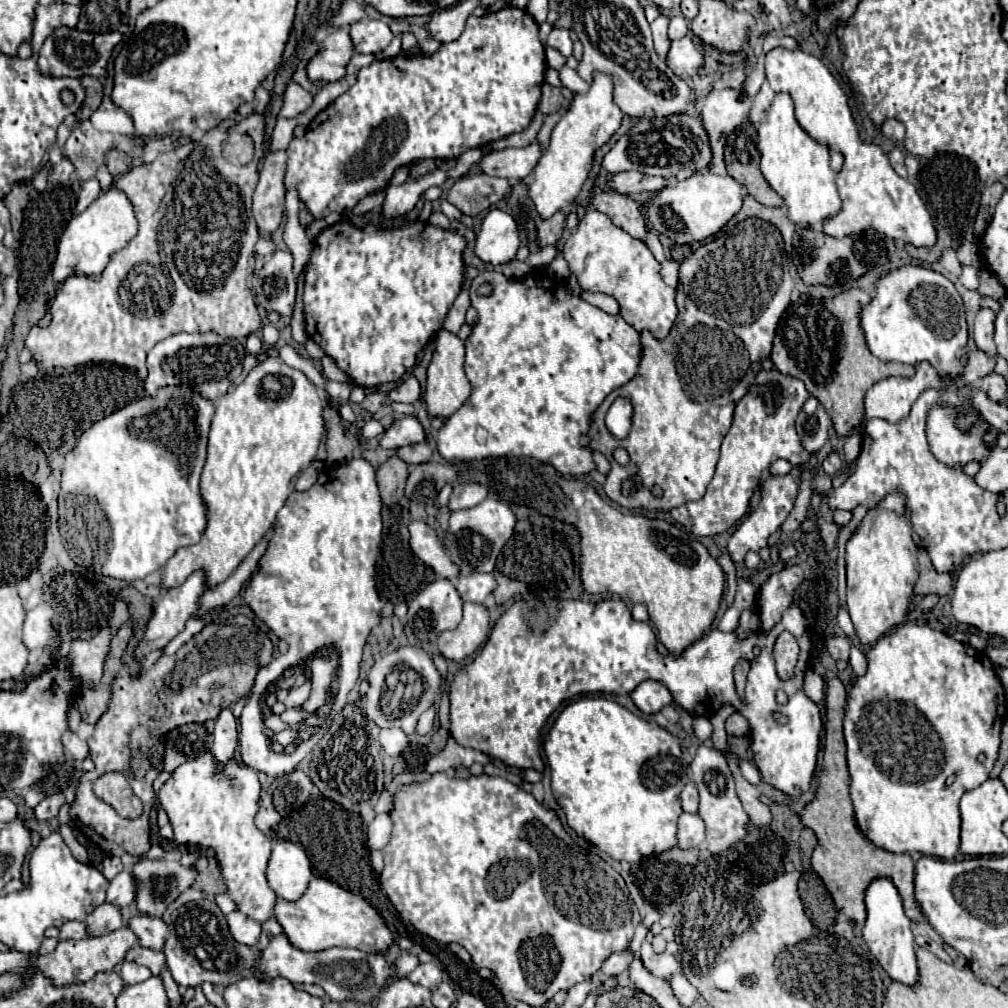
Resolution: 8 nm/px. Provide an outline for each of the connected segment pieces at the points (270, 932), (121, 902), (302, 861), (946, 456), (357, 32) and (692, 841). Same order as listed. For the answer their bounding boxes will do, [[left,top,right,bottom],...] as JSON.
[[258,919,282,949],[106,869,134,909],[266,841,312,901],[926,403,992,469],[350,19,394,53],[678,813,704,849]]

